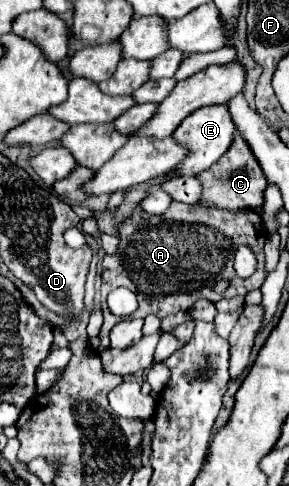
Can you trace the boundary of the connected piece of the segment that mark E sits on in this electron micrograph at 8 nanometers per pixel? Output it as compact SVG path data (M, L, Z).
M214 104L214 106L204 106L204 108L198 108L196 112L192 112L190 116L186 116L180 126L176 128L176 132L172 134L176 138L176 142L184 144L188 150L190 150L190 156L178 164L174 168L172 174L168 174L166 178L170 176L176 176L176 174L186 174L186 176L196 176L198 172L210 168L232 144L232 138L234 138L234 132L236 132L236 126L232 124L232 116L228 116L228 108L226 104Z

